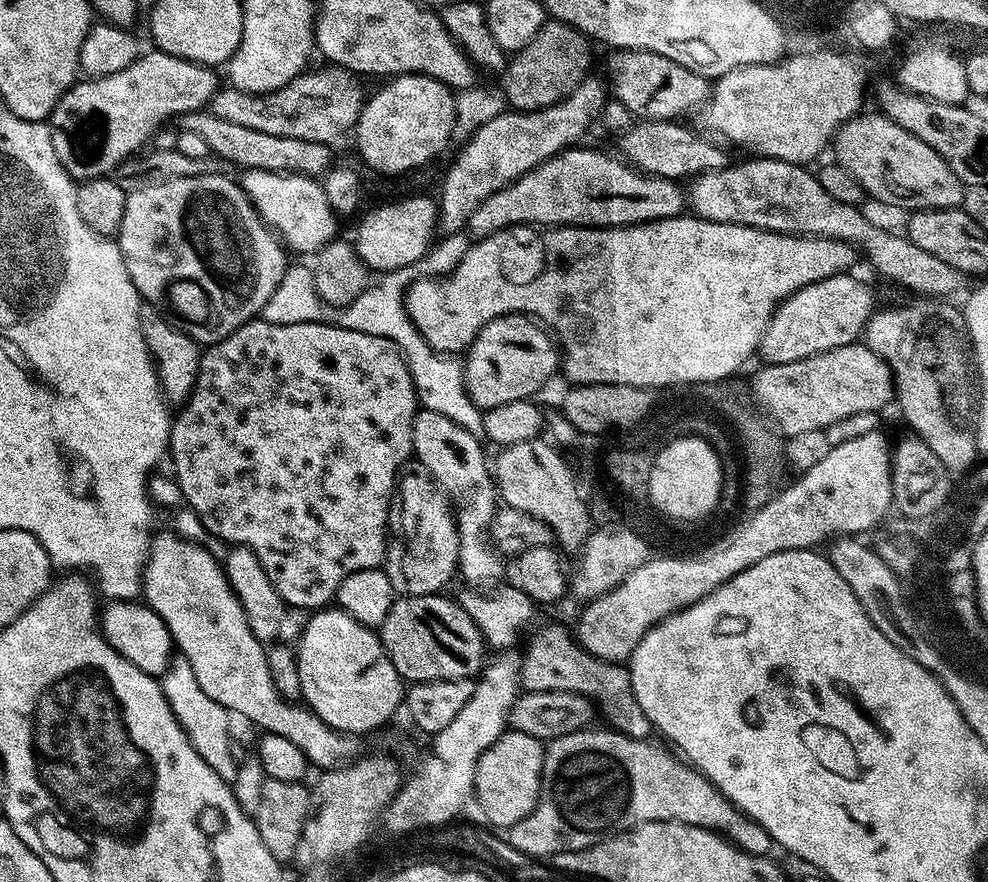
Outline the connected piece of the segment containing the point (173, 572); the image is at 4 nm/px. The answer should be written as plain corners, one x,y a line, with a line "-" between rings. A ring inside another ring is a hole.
171,531
161,536
153,535
148,546
148,560
144,564
144,583
142,596
149,608
160,615
162,622
172,635
173,645
186,662
190,662
190,670
194,670
194,678
198,678
198,686
214,698
229,713
245,716
252,724
260,727
261,733
282,734
282,738
290,738
302,754
306,754
309,765
316,770
339,768
345,762
352,762
361,755
357,737
334,730
322,722
311,708
300,702
284,699
274,686
274,678
270,678
270,666
266,666
266,648
254,634
250,634
250,626
246,622
246,614
228,584
221,561
206,551
202,544
194,540
182,540

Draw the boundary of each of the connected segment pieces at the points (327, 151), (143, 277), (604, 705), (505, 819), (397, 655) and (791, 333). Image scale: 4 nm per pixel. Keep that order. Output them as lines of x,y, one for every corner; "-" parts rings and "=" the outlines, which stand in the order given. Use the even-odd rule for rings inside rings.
211,110
199,112
186,112
179,117
178,124
181,124
188,133
198,138
199,143
205,144
209,153
228,164
237,164
240,170
253,168
254,170
270,170
271,172
297,172
303,176
323,177
324,173
332,167
334,157
332,148
322,142
305,142
302,138
278,138
278,134
261,134
259,130
249,130
247,126
234,126
234,122
226,122
218,118
=
182,174
170,181
146,186
144,189
134,189
126,195
126,210
122,214
122,226
118,233
120,253
126,262
126,270
138,290
141,301
147,302
151,307
164,313
175,328
182,330
201,346
216,344
222,338
226,338
234,330
238,330
249,320
257,319
263,313
270,294
282,282
286,261
286,249
278,239
275,232
265,224
264,219
256,213
255,206
248,201
248,195
244,193
244,187
235,179
228,176
188,176
=
548,624
528,644
520,660
520,682
527,691
566,690
582,694
598,706
598,712
605,716
613,729
630,738
647,740
654,729
650,718
638,706
632,679
623,663
599,660
577,642
575,635
560,624
=
506,730
478,758
472,783
474,804
494,827
501,830
513,828
530,814
530,810
534,810
540,797
544,749
542,741
530,738
530,734
=
444,594
430,596
400,596
393,600
390,614
382,621
378,629
380,641
384,643
386,654
400,675
401,681
419,682
421,680
471,680
485,667
484,635
478,626
466,614
466,610
455,599
447,600
=
853,274
822,278
792,293
776,307
760,339
758,356
769,364
785,364
838,346
857,343
873,314
876,296
864,280

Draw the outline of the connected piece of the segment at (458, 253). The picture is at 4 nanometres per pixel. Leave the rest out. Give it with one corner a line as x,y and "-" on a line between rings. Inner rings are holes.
463,231
441,235
421,260
415,260
414,263
393,272
383,273
377,279
380,280
377,284
376,281
369,283
364,292
358,294
358,298
348,304
346,309
348,320
343,321
342,327
346,330
359,330
362,334
381,336
398,345
412,375
419,407
434,410
434,414
446,414
450,422
458,422
458,426
470,430
470,434
480,438
484,435
484,412
469,398
467,392
459,394
458,388
417,388
418,382
454,382
458,372
464,372
464,365
455,355
435,352
426,342
426,338
422,338
404,306
408,286
413,280
431,277
432,268
445,268
444,270
457,268
469,247
469,237

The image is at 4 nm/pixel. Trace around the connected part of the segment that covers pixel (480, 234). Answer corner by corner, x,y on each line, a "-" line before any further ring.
569,146
546,162
534,166
511,184
490,194
470,214
466,225
469,237
483,238
517,226
571,226
574,228
623,228
630,224
646,224
653,220
669,220
686,208
686,192
677,181
664,176
649,176
625,162
619,155
599,152
596,148

